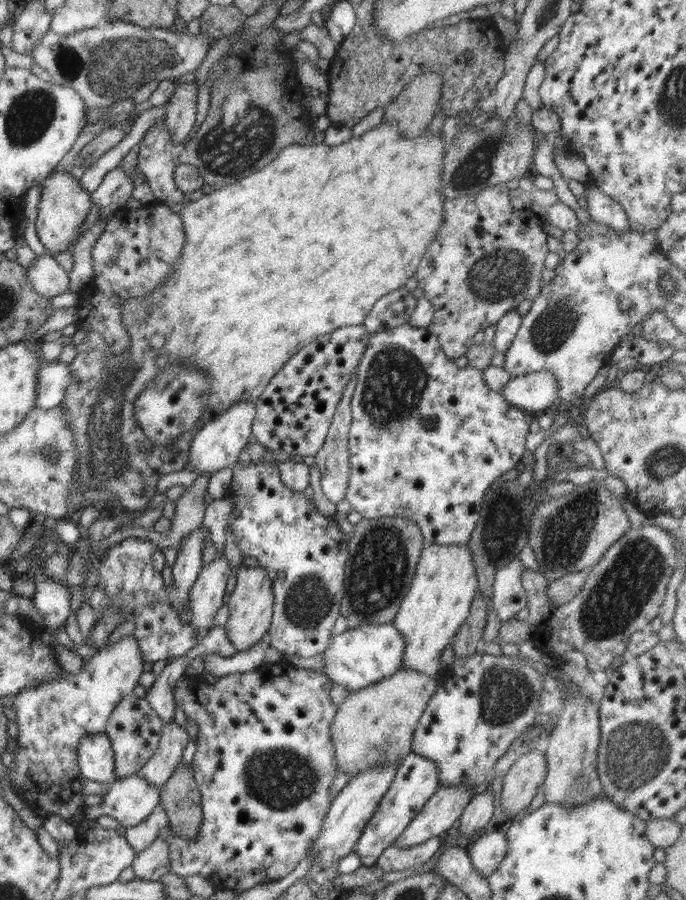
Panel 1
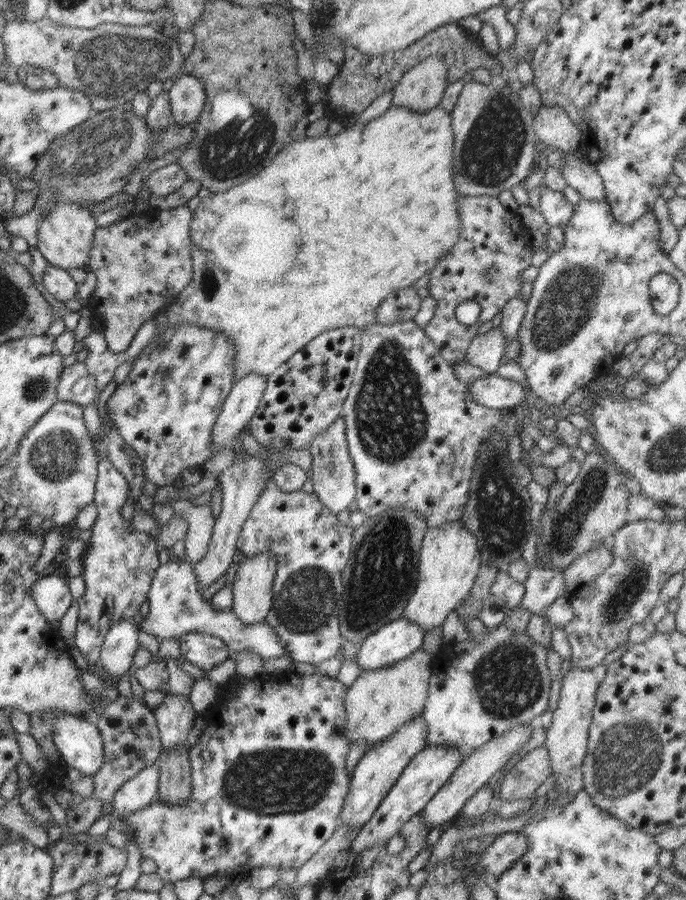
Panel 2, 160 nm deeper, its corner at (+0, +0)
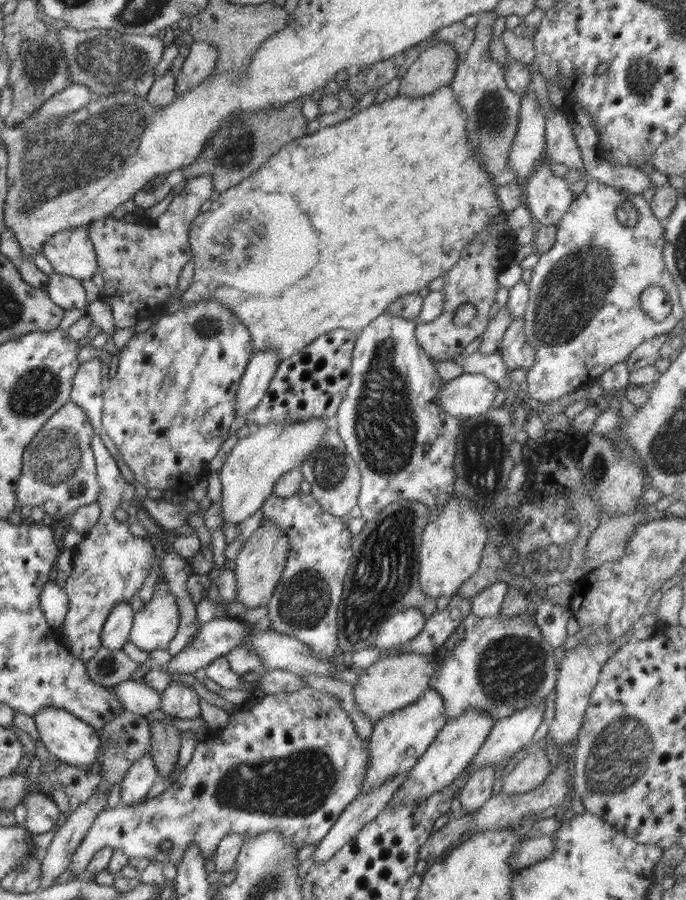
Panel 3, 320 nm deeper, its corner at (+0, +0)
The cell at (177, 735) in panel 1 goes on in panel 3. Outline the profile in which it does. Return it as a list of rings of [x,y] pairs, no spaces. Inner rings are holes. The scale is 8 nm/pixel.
[[[172,679],[160,694],[160,710],[176,721],[196,720],[201,717],[200,699],[188,685]]]

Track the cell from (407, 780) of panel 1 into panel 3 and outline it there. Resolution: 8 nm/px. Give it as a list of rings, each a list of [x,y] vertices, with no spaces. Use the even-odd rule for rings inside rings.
[[[466,710],[460,718],[448,720],[412,771],[408,772],[404,782],[397,788],[393,799],[387,806],[394,803],[407,805],[417,802],[419,798],[426,798],[432,793],[442,790],[445,786],[452,785],[472,763],[472,759],[476,757],[476,753],[488,739],[494,724],[494,720],[488,716],[488,713],[476,712],[476,710]]]

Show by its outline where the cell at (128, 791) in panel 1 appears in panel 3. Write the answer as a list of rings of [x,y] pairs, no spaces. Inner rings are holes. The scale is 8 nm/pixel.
[[[149,755],[136,760],[130,770],[126,772],[126,777],[119,782],[121,786],[120,804],[140,803],[158,776],[158,770]]]

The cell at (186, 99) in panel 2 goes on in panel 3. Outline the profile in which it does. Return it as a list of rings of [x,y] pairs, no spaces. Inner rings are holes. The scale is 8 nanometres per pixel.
[[[193,41],[182,69],[175,77],[177,94],[195,88],[208,76],[214,74],[218,59],[218,49],[214,45]]]

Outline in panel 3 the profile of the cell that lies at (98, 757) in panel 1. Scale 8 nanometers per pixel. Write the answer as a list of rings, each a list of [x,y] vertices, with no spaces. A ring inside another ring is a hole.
[[[44,708],[34,713],[34,722],[40,735],[40,741],[44,743],[46,750],[58,761],[65,765],[82,768],[82,766],[92,766],[94,762],[100,760],[101,743],[98,730],[80,721],[72,713],[58,708]]]

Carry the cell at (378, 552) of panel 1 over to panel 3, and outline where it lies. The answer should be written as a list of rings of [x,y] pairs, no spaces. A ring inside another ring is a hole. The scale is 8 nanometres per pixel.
[[[400,500],[387,504],[376,518],[366,521],[358,535],[353,535],[353,555],[344,579],[343,597],[337,608],[340,611],[337,617],[339,652],[349,655],[353,651],[374,646],[378,629],[399,610],[416,607],[425,620],[437,610],[436,601],[424,594],[418,578],[421,536],[430,519],[431,512],[425,504]]]

